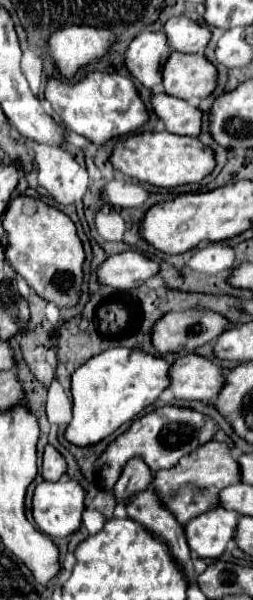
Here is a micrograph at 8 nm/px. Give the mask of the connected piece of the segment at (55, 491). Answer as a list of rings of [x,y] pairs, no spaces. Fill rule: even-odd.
[[[73,479],[39,483],[33,495],[33,519],[49,537],[69,537],[81,527],[87,491]]]

